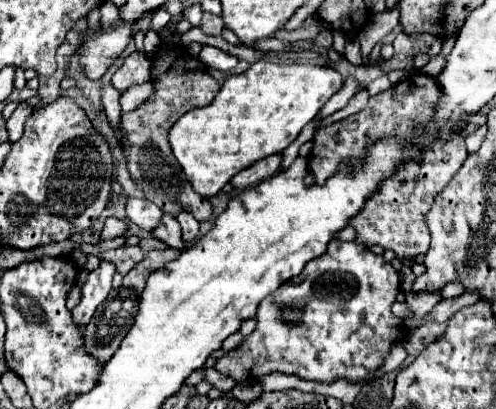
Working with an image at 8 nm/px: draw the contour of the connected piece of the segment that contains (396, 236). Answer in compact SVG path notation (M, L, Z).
M456 135L450 141L438 141L430 145L424 153L422 163L406 163L394 177L382 183L382 191L378 193L378 197L374 195L372 199L368 199L360 215L350 221L350 225L358 231L356 243L366 247L372 247L374 243L382 245L384 249L392 249L398 259L426 253L430 247L430 231L426 229L424 215L434 203L434 197L448 185L454 173L458 173L466 157L468 151L464 145L464 137Z

